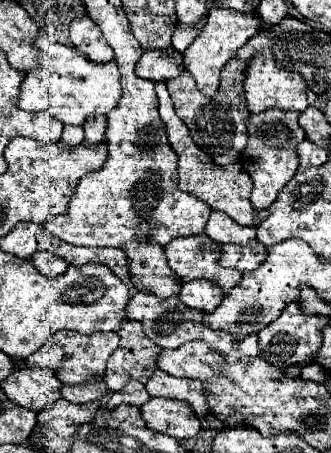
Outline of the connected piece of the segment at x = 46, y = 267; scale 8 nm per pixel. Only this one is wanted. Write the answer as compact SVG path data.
M35 251L31 255L31 263L37 267L39 273L47 277L59 277L69 267L61 257L57 257L51 251Z

